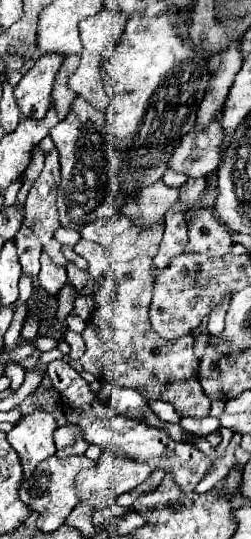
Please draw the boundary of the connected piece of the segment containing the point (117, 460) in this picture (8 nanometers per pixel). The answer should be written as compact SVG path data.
M104 453L92 469L82 471L78 479L78 497L94 509L102 509L106 505L106 497L114 499L132 491L146 481L150 473L152 469L144 461L126 461L126 457L118 457L118 453L110 459L110 453Z

